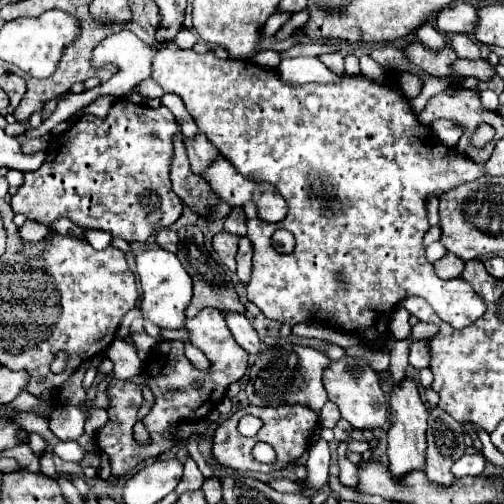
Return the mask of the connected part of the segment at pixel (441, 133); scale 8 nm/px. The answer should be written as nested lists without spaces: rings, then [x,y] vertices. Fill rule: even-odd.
[[[446,118],[436,120],[436,122],[432,124],[432,130],[434,130],[434,134],[436,134],[448,148],[454,148],[454,146],[458,144],[460,136],[462,136],[462,128],[460,128],[456,122],[446,120]]]

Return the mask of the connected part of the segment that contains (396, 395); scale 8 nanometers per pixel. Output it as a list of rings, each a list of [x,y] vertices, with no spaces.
[[[406,378],[402,384],[392,388],[390,394],[390,430],[388,430],[388,460],[390,474],[394,480],[400,480],[412,470],[424,470],[426,466],[426,420],[428,410],[420,400],[416,384]]]

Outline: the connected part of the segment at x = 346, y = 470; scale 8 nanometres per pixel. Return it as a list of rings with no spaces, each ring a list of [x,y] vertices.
[[[342,442],[338,446],[338,466],[340,466],[340,482],[348,488],[354,488],[354,484],[358,484],[358,474],[356,474],[356,464],[352,464],[346,458],[346,450],[348,446]]]

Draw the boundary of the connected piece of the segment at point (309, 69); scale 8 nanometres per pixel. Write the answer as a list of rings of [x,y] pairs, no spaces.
[[[286,58],[278,64],[276,72],[280,80],[290,86],[300,86],[308,82],[330,84],[344,78],[344,74],[332,74],[318,58]]]

